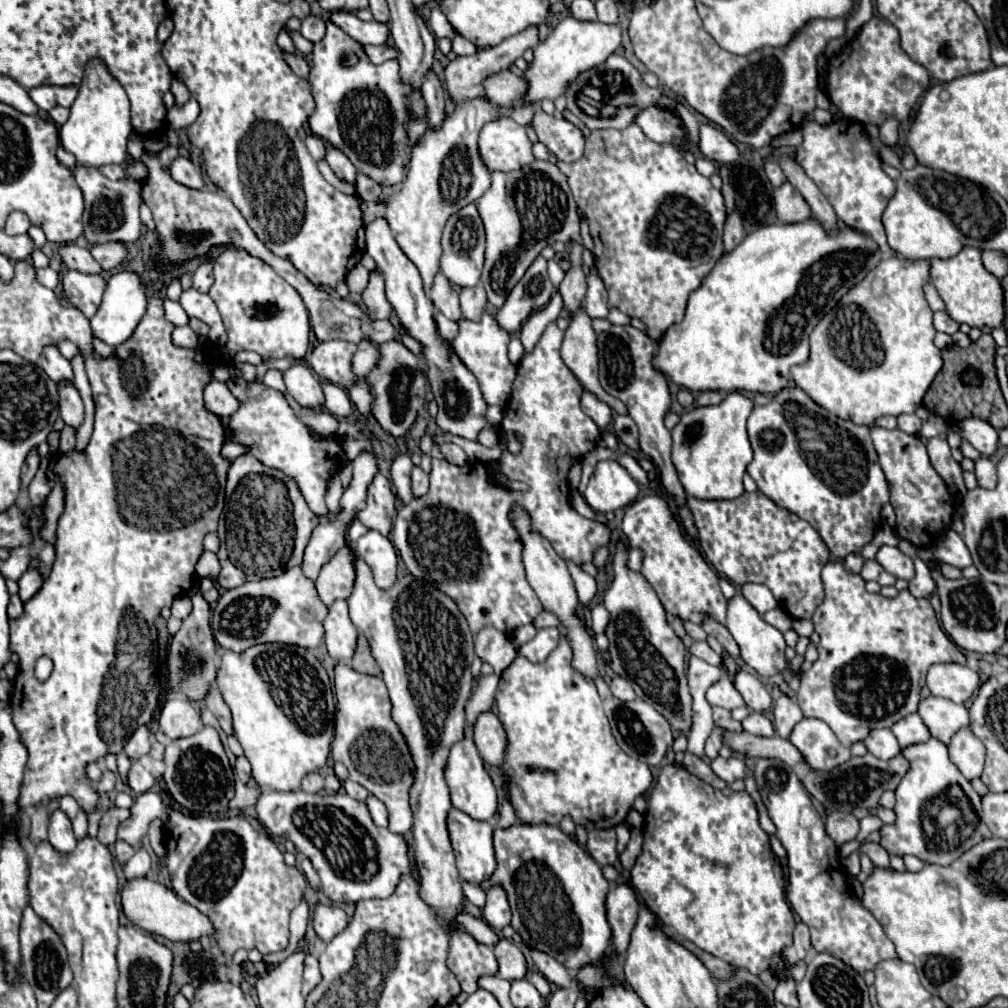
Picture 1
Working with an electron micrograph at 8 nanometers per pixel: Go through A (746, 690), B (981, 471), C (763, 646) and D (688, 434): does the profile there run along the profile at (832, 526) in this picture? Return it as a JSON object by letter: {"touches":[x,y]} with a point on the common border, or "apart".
{"A":"apart","B":"apart","C":"apart","D":{"touches":[749,439]}}

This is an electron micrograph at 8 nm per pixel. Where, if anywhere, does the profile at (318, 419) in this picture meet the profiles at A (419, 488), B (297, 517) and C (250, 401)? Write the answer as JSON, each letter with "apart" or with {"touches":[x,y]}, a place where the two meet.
{"A":"apart","B":"apart","C":{"touches":[303,421]}}

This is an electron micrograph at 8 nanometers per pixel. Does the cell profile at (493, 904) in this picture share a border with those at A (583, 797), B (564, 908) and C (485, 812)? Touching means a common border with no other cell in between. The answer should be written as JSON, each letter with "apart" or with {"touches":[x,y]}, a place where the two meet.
{"A":"apart","B":{"touches":[506,896]},"C":"apart"}

